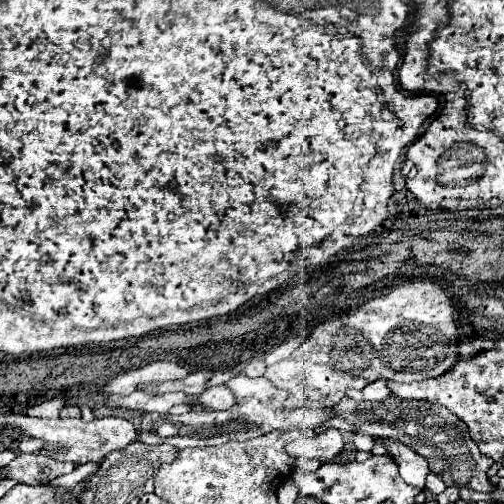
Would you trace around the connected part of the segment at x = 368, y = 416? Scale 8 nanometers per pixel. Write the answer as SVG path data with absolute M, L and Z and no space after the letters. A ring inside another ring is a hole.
M395 395L385 401L353 401L345 397L335 407L335 415L355 423L361 435L383 435L411 447L429 461L429 469L439 475L447 487L471 487L483 493L489 493L493 489L487 471L494 461L479 451L475 441L469 437L467 425L443 405L435 405L429 401L405 401Z

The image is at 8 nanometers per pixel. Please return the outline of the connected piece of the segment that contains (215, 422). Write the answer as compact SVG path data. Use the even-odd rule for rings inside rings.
M239 375L227 383L227 387L235 393L237 403L227 411L207 411L207 409L193 409L187 415L161 415L161 413L145 413L143 423L139 427L139 441L147 445L157 443L169 443L177 449L187 447L205 447L205 445L223 445L231 439L235 441L247 441L253 437L261 437L269 431L293 431L293 429L317 429L327 419L333 417L331 407L323 409L297 409L287 411L283 407L285 403L285 391L279 391L271 381L265 377L251 379L247 375Z

